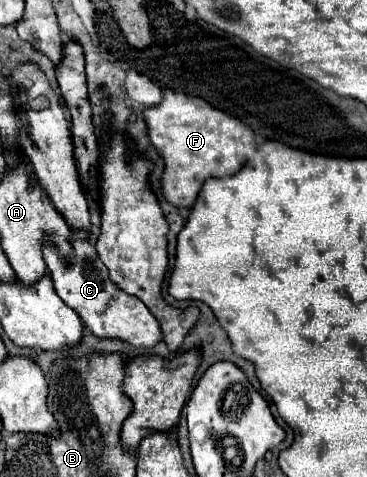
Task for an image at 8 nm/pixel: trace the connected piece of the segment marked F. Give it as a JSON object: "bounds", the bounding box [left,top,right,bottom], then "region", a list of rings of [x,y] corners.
{"bounds":[144,88,256,208],"region":[[[170,88],[162,92],[160,104],[144,110],[144,122],[152,146],[164,160],[160,176],[162,194],[170,204],[182,208],[192,208],[194,196],[206,178],[224,178],[234,174],[256,148],[254,132],[244,122],[210,106],[198,96],[188,96]]]}

